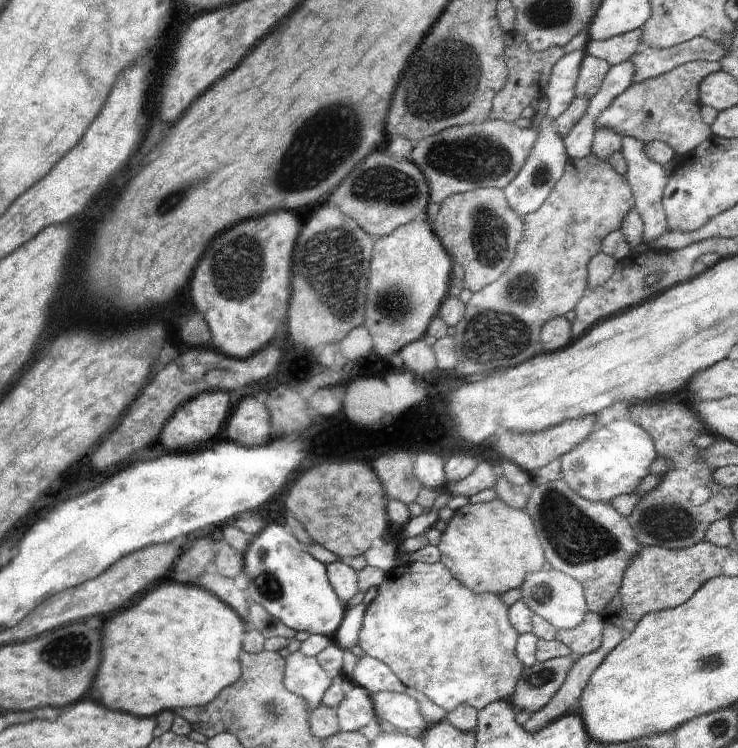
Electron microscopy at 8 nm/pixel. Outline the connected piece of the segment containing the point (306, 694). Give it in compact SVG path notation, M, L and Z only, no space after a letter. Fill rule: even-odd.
M295 651L286 658L285 686L298 695L298 698L304 698L309 703L309 711L320 708L322 705L322 696L332 684L332 676L321 666L316 657L310 657Z

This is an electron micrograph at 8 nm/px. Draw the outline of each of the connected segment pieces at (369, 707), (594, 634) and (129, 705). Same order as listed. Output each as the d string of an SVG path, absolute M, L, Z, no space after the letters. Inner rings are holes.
M355 685L354 690L350 690L337 708L338 728L342 732L358 731L364 728L376 714L372 694L366 688Z
M589 613L576 628L557 629L556 639L569 646L577 658L600 648L604 625L602 615Z
M177 579L172 582L166 582L166 584L160 584L158 588L154 588L152 592L148 592L148 594L142 596L140 602L134 604L132 608L126 608L126 610L120 610L118 614L114 614L112 620L108 622L108 626L104 628L104 634L106 634L106 638L104 638L106 646L102 646L102 654L104 654L104 656L102 656L102 670L98 670L96 688L98 688L98 692L100 692L102 704L115 711L126 708L126 712L138 714L138 716L144 716L144 718L146 718L146 716L156 717L162 710L176 711L184 707L196 708L206 706L241 677L240 650L242 650L244 624L242 624L242 620L238 618L238 614L236 614L230 606L224 604L223 599L219 599L213 591L206 590L206 588L194 582Z

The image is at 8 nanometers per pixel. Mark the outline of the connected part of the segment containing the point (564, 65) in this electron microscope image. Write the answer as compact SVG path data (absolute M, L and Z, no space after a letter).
M585 48L566 53L552 68L543 92L548 98L548 118L555 120L573 104Z

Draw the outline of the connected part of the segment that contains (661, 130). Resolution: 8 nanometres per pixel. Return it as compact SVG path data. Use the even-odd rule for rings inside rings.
M692 61L681 64L660 77L631 84L612 100L596 118L596 129L610 128L620 136L630 136L642 143L662 141L673 147L678 157L697 151L698 144L710 136L710 128L700 118L698 84L709 74L720 71L718 61Z

